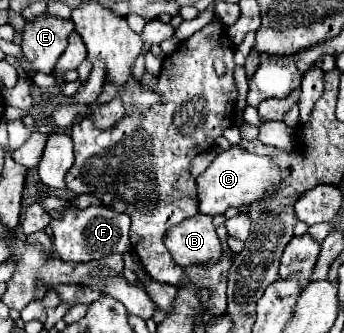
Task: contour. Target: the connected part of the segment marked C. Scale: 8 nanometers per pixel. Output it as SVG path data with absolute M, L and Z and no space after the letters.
M232 145L228 151L216 155L216 159L208 165L208 169L198 175L198 209L210 217L222 215L228 207L250 205L260 199L270 187L278 187L280 171L272 165L270 157L254 155L240 145Z

